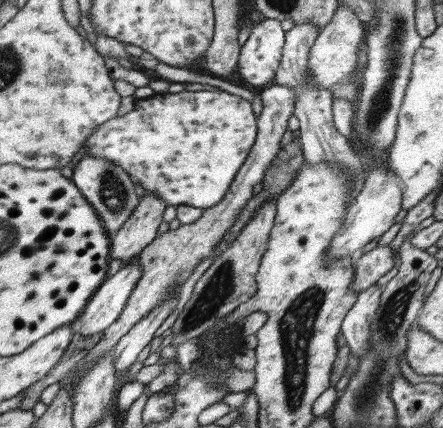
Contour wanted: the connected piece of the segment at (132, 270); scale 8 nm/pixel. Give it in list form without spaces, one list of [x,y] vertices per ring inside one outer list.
[[[133,258],[124,263],[110,279],[104,280],[75,322],[78,334],[94,336],[116,322],[142,271],[139,260]]]

